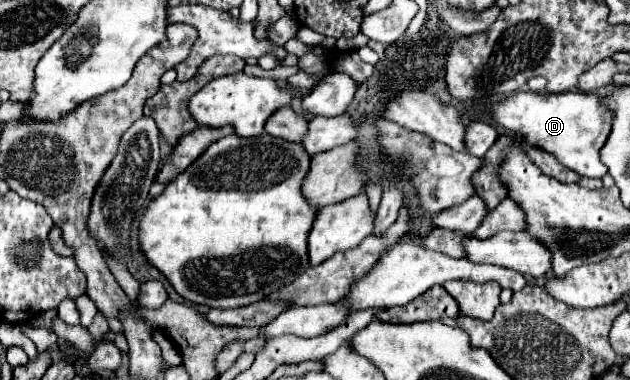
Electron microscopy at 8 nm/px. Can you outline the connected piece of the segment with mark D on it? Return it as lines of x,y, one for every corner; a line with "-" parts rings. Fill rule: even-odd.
518,91
494,105
496,125
504,127
510,135
522,135
526,143
556,155
556,159
564,167
592,179
602,179
606,175
606,167
600,161
600,149
610,135
612,119
614,113
610,113
602,103
602,95
586,91
566,91
550,95

